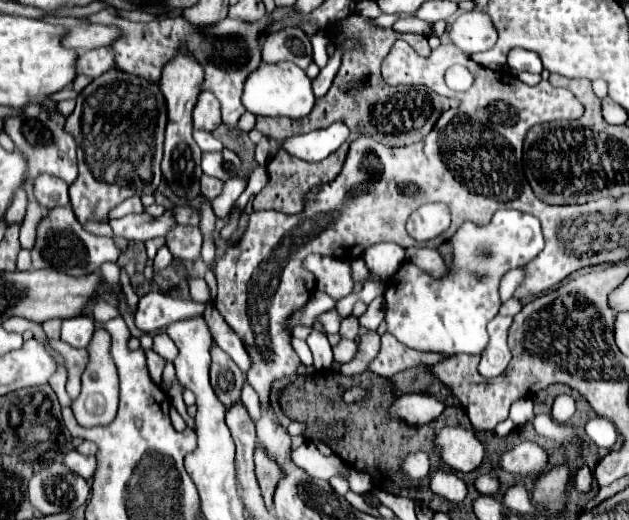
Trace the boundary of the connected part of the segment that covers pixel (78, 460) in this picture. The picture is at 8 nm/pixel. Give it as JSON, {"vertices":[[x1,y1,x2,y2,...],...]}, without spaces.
{"vertices":[[77,450,75,452,69,452,69,456,65,456,65,464,75,470,77,474,81,474,87,482,93,480,95,472,97,472,97,458,95,456,85,456,85,454,79,454]]}

